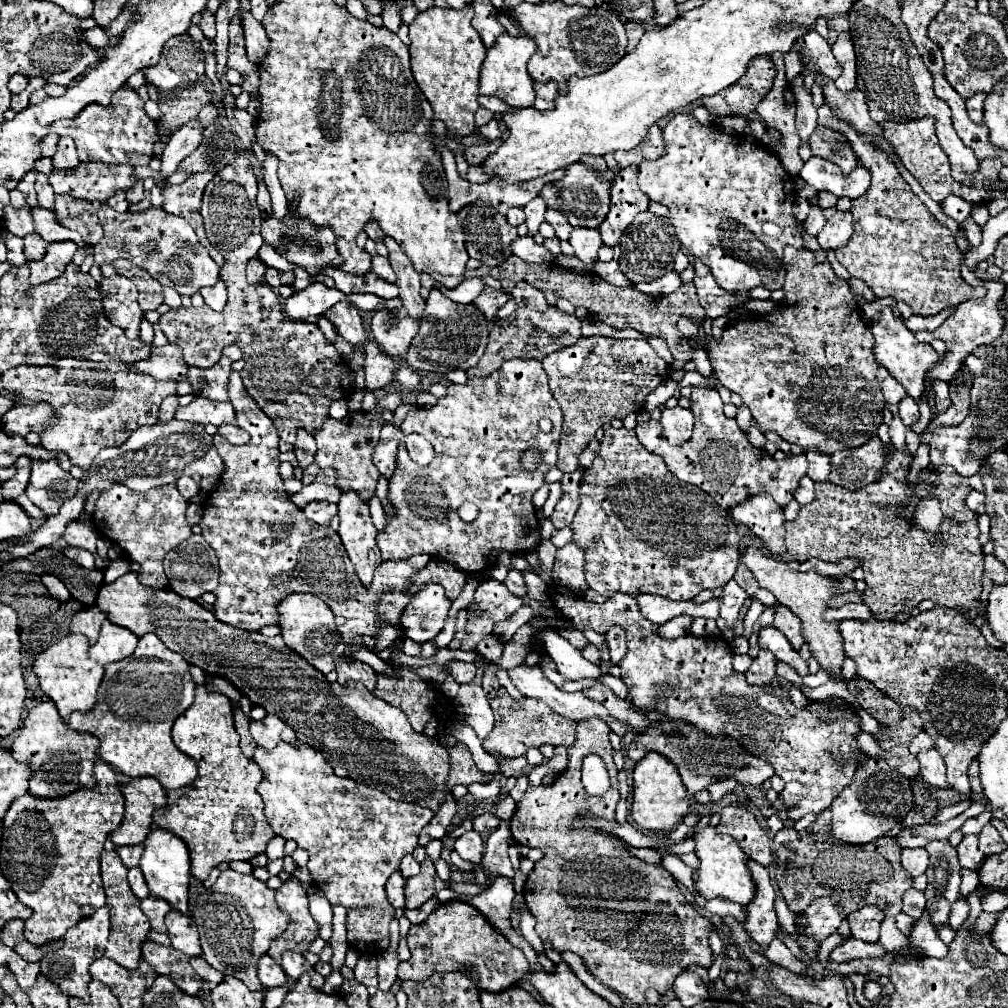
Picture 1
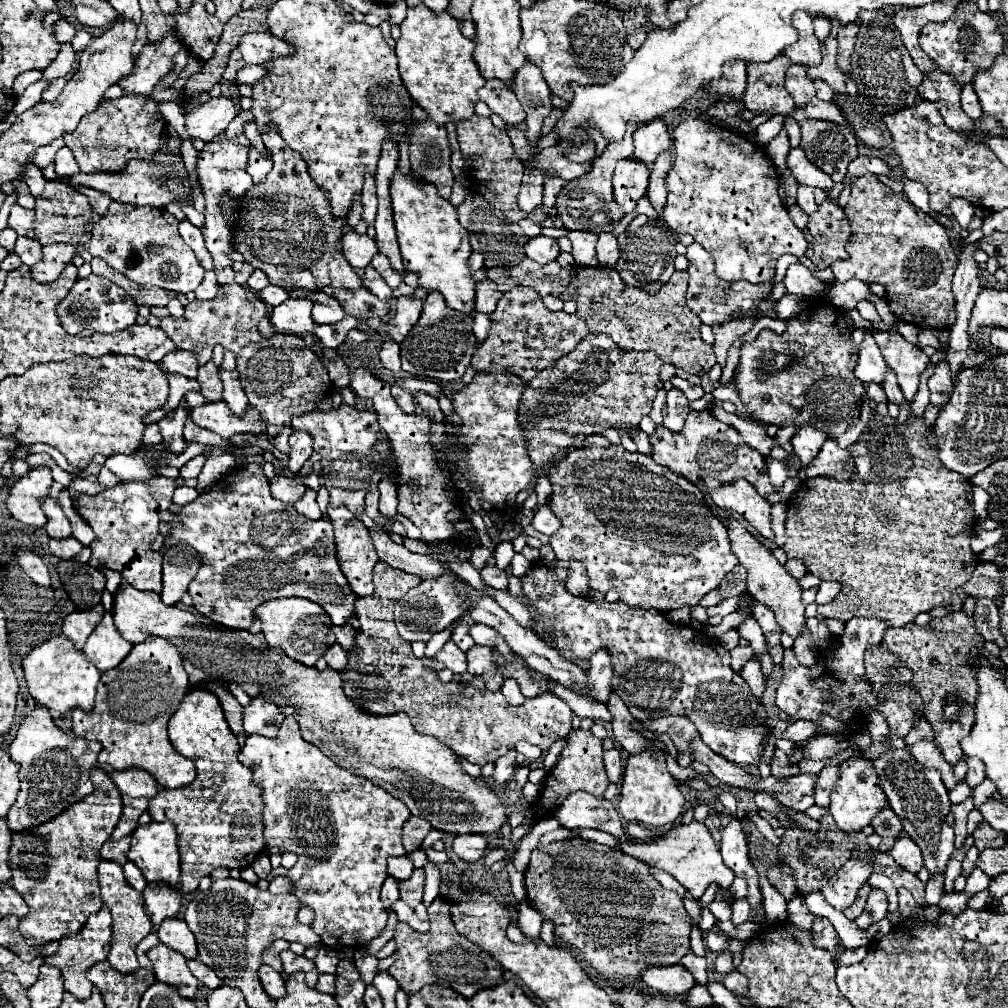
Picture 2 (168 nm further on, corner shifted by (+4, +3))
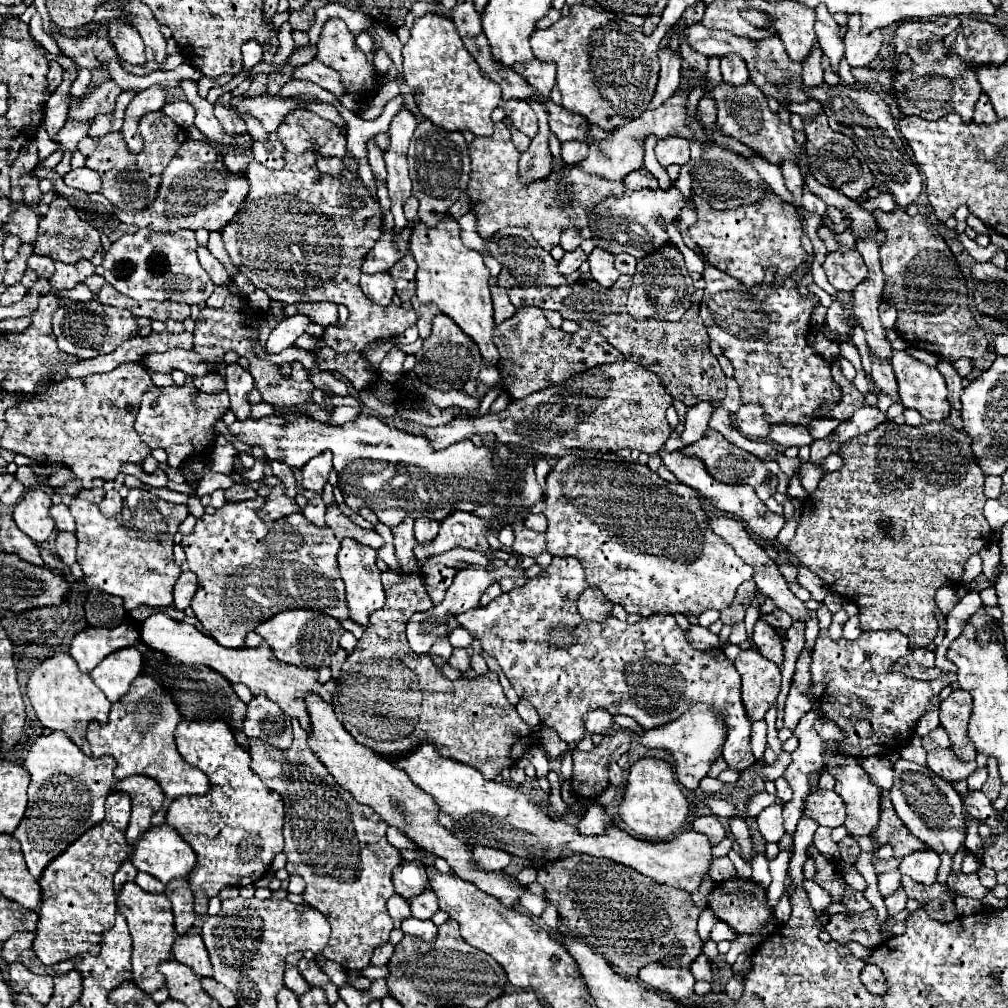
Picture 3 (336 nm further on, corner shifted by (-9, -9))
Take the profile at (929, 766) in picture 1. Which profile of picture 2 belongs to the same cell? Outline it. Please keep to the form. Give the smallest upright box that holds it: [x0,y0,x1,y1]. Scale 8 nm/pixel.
[909,740,957,790]

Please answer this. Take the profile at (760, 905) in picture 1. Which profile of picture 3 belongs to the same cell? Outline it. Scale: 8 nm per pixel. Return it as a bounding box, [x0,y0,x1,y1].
[728,816,754,862]

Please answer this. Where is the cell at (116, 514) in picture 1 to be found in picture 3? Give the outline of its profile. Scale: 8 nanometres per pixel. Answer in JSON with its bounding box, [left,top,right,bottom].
[70,488,188,610]

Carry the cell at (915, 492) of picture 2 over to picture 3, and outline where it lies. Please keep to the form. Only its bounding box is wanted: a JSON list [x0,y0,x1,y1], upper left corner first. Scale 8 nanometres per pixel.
[788,422,992,648]

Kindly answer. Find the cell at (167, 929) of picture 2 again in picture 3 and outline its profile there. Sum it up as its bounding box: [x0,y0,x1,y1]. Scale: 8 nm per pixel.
[172,936,212,976]

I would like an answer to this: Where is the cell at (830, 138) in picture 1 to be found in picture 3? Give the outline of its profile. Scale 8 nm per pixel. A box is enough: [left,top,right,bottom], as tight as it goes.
[804,112,874,200]

